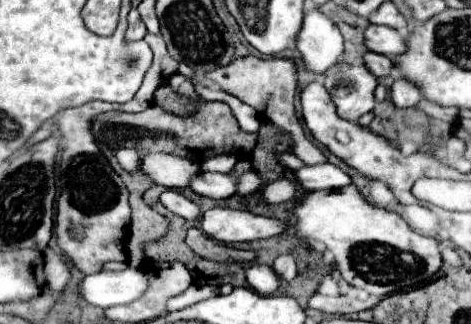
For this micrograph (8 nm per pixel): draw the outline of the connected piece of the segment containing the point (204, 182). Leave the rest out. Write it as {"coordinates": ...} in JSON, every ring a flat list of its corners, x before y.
{"coordinates":[[238,160,236,166,232,168,232,172,228,174,214,174,214,172,202,172,198,174,190,188,196,194,208,196,208,198,230,198,234,194,238,194,238,178,248,172,252,168,252,164,248,160]]}

